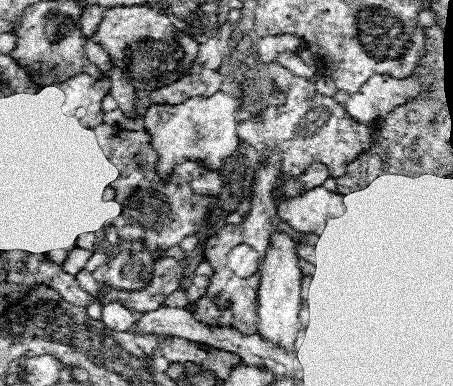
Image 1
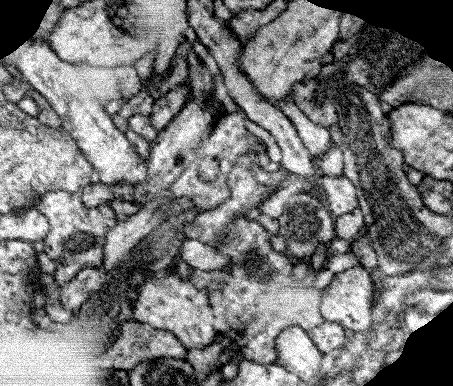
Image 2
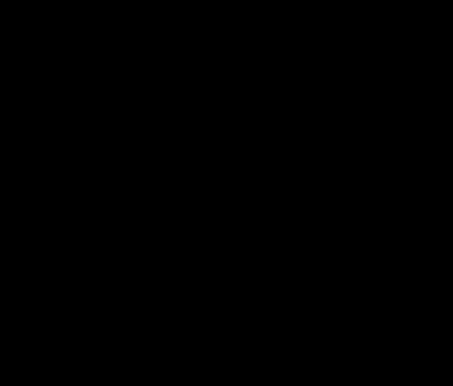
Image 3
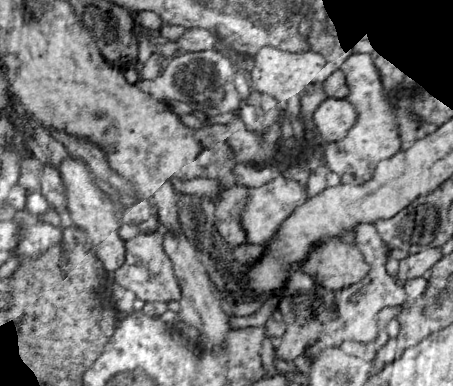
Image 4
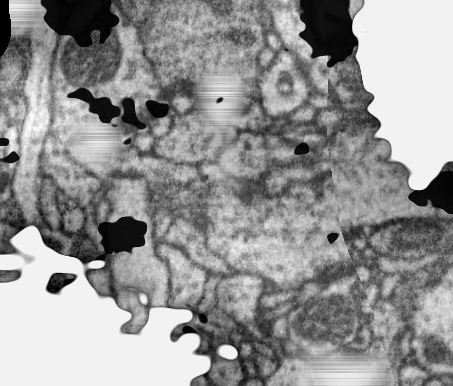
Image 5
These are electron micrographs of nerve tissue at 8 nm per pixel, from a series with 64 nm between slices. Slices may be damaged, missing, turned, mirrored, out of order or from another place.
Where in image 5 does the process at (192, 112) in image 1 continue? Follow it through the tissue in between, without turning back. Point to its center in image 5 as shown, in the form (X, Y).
(188, 281)

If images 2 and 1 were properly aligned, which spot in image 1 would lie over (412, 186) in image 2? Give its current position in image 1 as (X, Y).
(65, 361)

